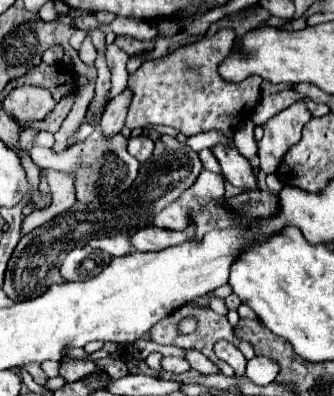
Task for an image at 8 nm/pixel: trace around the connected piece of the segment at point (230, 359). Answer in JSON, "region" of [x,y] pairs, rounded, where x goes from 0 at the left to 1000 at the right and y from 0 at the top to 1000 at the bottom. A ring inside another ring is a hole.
{"region":[[[653,861],[641,871],[641,891],[653,907],[677,912],[701,937],[707,937],[707,952],[731,952],[731,937],[737,937],[737,907],[725,902],[725,891],[683,861]]]}

